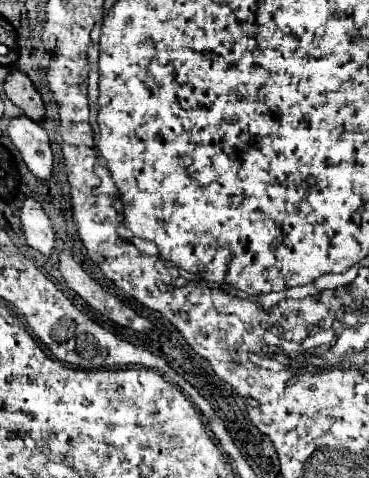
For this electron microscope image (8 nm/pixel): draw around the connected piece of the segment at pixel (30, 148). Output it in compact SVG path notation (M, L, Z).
M28 116L10 118L8 122L8 138L22 154L28 170L38 178L48 178L52 174L52 150L48 142L48 134Z

